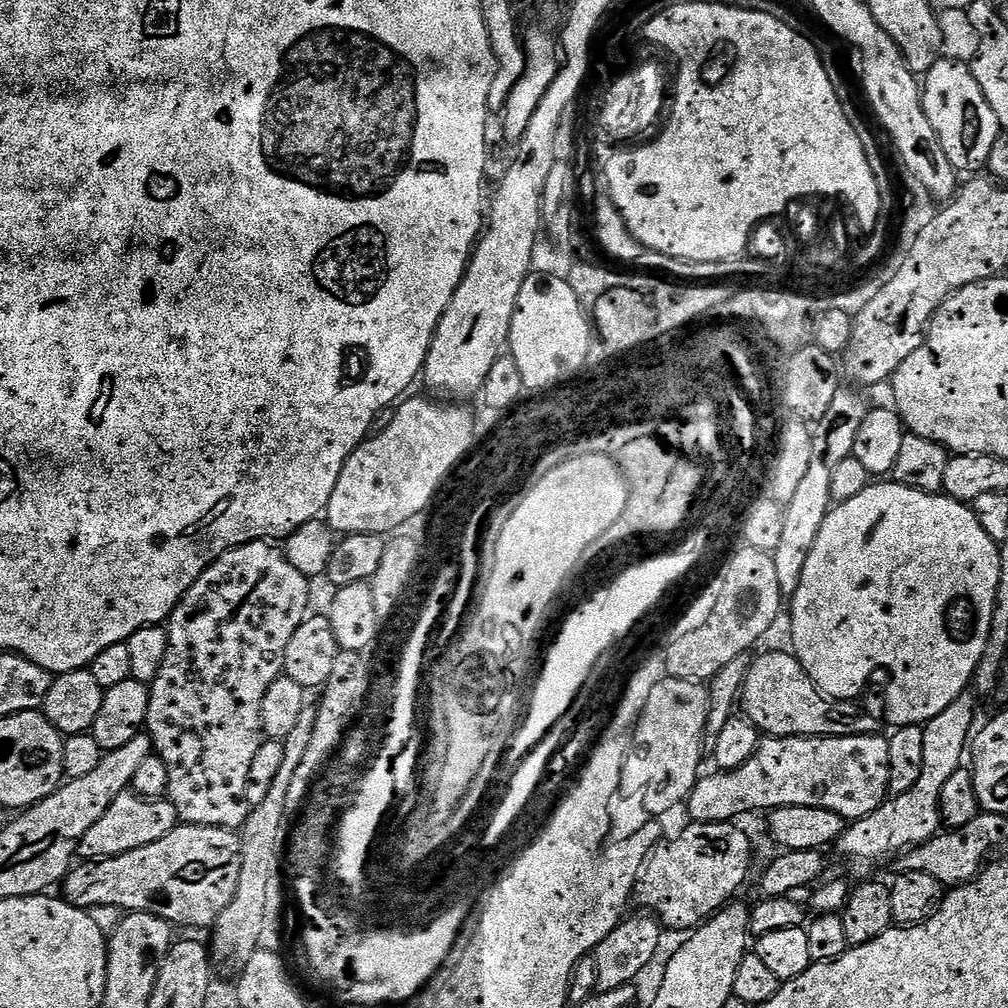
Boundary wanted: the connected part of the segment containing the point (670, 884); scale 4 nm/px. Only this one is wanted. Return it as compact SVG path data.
M732 822L689 825L677 840L657 847L642 873L644 900L665 929L695 930L711 920L747 882L752 868L752 840L736 828L740 826Z

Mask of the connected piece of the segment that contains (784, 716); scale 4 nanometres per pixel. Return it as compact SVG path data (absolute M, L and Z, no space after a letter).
M788 650L757 655L748 671L742 693L743 715L769 737L870 736L879 733L879 722L858 705L850 700L834 700L825 696Z

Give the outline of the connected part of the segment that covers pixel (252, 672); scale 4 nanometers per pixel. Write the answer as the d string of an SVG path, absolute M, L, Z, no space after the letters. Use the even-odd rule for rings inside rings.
M255 540L232 548L222 558L218 558L208 569L200 575L198 582L190 586L190 590L178 602L166 621L168 629L168 649L166 662L162 662L162 670L158 670L158 678L150 686L148 694L148 718L146 721L146 734L152 740L152 750L155 755L166 762L166 771L170 774L170 786L166 799L172 803L177 817L183 823L197 824L198 826L214 826L215 828L243 829L248 820L250 811L248 803L244 800L246 794L246 778L250 775L250 766L254 762L254 754L258 754L264 736L262 726L262 698L266 698L266 690L274 686L274 682L284 675L286 662L286 645L290 638L294 638L294 630L302 626L302 622L310 615L308 603L312 600L312 592L308 589L309 577L298 574L294 566L284 557L283 551L275 543L267 540Z

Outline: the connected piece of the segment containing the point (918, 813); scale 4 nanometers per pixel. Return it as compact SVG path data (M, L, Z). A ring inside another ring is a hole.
M971 691L963 692L961 696L954 698L954 702L950 702L950 706L946 706L946 710L942 710L942 714L938 714L938 718L930 718L923 725L922 778L918 778L918 782L914 782L914 786L910 786L906 794L892 796L869 816L853 820L845 827L838 841L838 849L846 859L853 860L856 864L884 864L887 860L892 862L908 849L925 844L941 831L942 790L954 775L954 770L965 763L966 753L977 727L976 703L977 697Z

